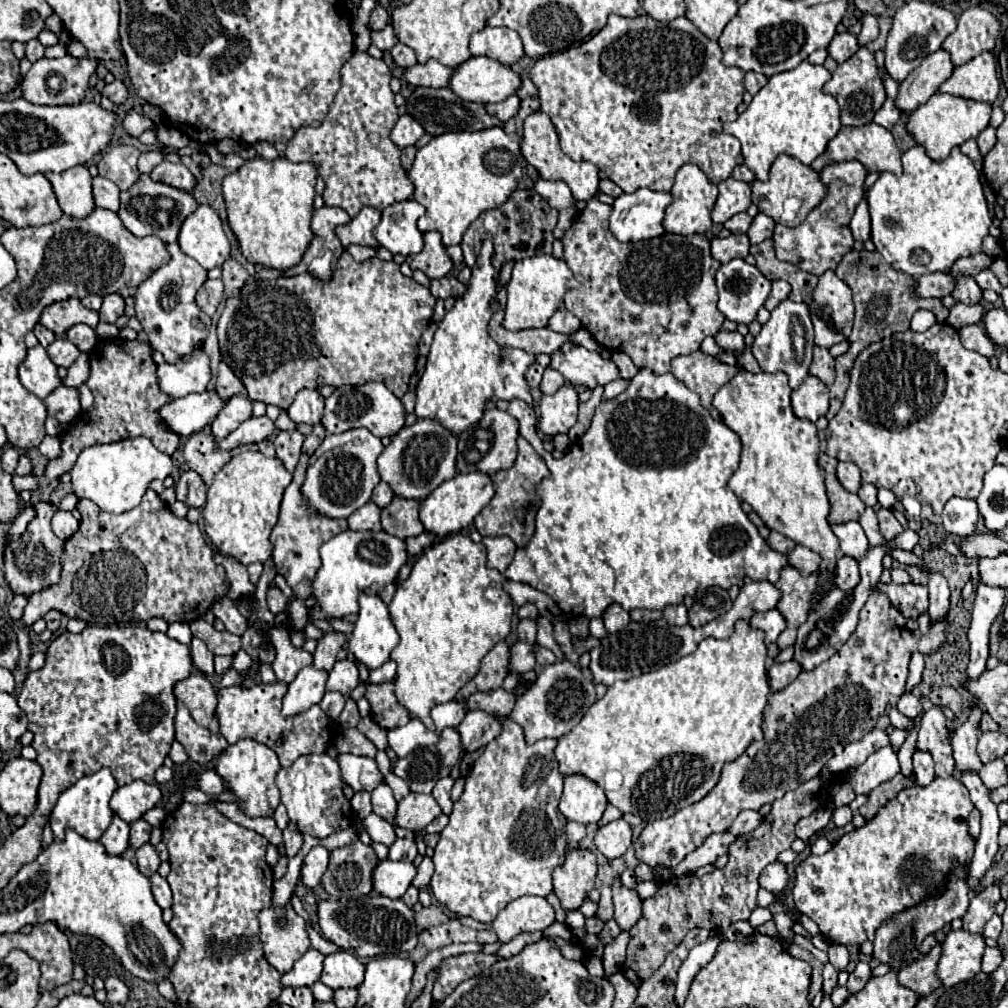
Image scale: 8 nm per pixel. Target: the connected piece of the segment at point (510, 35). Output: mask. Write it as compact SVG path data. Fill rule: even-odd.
M486 25L482 31L474 33L470 37L470 53L476 55L486 55L506 67L512 67L524 57L522 49L522 39L516 31L508 27L490 27Z

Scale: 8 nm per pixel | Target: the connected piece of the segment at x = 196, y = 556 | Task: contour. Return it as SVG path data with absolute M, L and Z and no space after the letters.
M152 489L144 493L138 507L120 515L106 513L88 499L80 499L76 509L82 513L82 521L78 531L66 541L60 555L62 577L56 585L30 595L22 615L24 625L36 623L50 609L58 609L68 617L76 617L88 625L100 627L146 623L152 617L160 617L166 623L192 623L204 617L218 599L226 597L226 571L222 565L212 561L214 551L206 543L198 525L192 525L186 519L178 519Z

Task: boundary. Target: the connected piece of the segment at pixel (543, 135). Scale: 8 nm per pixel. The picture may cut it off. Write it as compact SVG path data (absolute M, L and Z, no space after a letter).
M536 111L536 113L526 117L522 153L524 153L526 161L532 163L544 179L548 179L548 181L564 181L570 187L576 201L590 201L592 197L600 195L598 167L594 167L592 163L576 163L568 155L562 153L558 133L554 131L554 123L550 121L550 117L544 111Z

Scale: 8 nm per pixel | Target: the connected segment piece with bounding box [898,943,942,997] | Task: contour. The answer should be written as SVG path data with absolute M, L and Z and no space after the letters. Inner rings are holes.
M936 943L930 953L926 953L922 959L906 965L906 967L900 971L900 975L898 975L900 983L902 983L904 987L916 991L916 993L922 995L922 997L928 995L928 993L932 993L936 987L940 987L940 983L938 983L938 973L936 973L940 955L942 955L942 947L940 947L940 943Z

